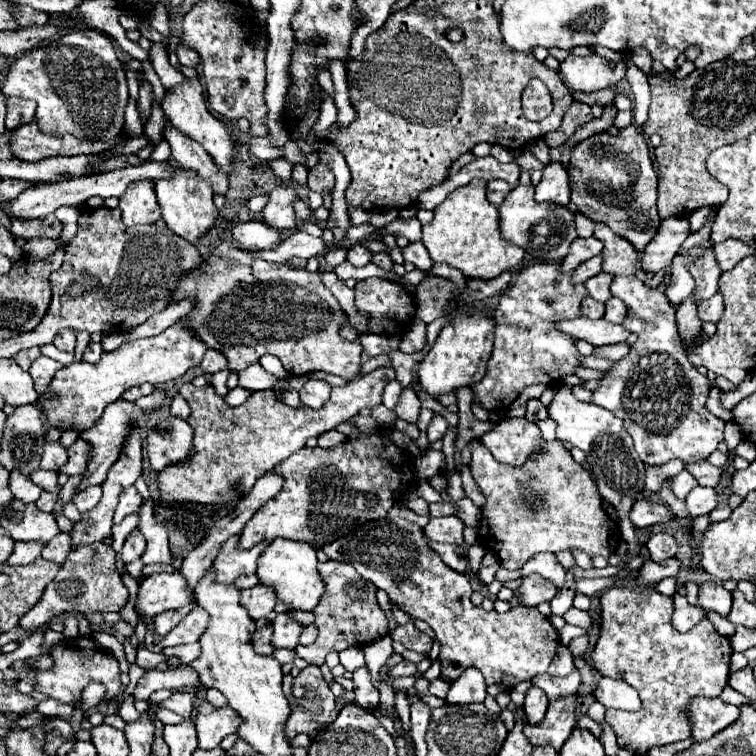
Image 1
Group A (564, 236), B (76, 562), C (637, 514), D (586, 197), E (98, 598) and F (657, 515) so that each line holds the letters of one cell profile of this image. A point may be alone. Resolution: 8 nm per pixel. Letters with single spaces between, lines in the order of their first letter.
A
B E
C F
D

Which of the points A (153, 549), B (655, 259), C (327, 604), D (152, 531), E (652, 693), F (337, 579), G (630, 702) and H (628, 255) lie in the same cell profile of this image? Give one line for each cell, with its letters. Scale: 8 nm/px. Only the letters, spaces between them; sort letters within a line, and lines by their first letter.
A D
B
C F
E
G
H

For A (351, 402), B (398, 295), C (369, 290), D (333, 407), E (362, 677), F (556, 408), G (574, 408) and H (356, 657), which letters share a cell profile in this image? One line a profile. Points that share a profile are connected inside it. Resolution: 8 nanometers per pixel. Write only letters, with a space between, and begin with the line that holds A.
A D
B C
E
F G
H

